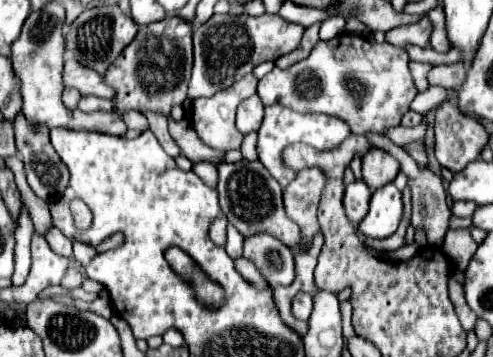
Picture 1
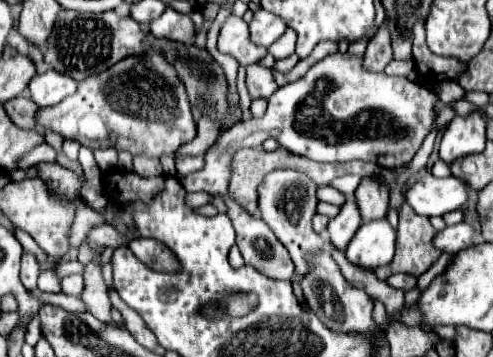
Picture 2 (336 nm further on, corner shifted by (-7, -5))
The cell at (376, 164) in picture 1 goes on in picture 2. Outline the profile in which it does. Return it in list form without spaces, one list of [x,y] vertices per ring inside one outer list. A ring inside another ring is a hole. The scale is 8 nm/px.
[[[365,177],[361,179],[357,191],[357,207],[361,211],[363,223],[383,219],[389,209],[389,191],[387,185],[383,185],[377,177]]]

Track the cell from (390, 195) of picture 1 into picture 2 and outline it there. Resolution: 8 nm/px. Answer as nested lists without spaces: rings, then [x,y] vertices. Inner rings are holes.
[[[387,219],[363,223],[347,247],[347,259],[363,269],[387,265],[395,253],[395,229]]]

